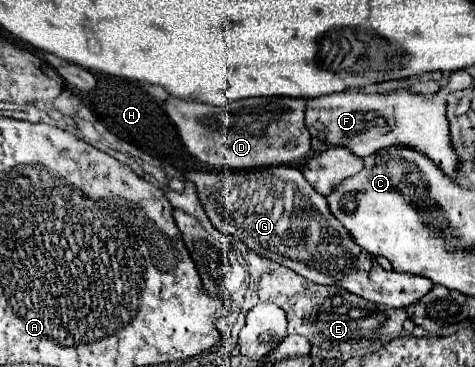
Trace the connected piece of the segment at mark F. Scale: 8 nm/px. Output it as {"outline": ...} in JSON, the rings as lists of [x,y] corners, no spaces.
{"outline":[[[446,88],[434,98],[426,98],[410,92],[392,94],[364,94],[356,90],[326,94],[306,100],[306,126],[326,134],[332,146],[348,146],[356,156],[366,158],[390,146],[408,146],[434,164],[440,166],[444,176],[452,178],[458,166],[458,154],[452,148],[450,126],[446,118]]]}

